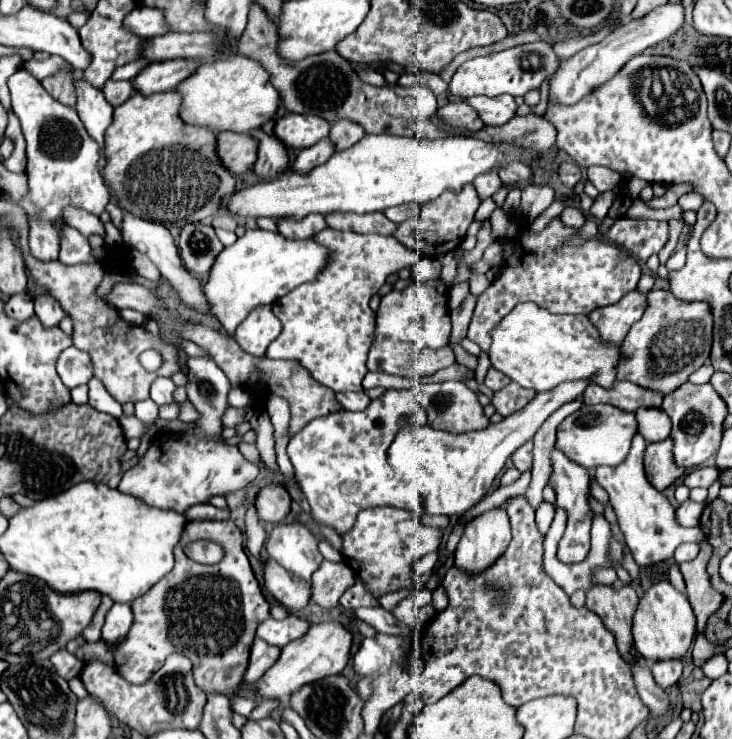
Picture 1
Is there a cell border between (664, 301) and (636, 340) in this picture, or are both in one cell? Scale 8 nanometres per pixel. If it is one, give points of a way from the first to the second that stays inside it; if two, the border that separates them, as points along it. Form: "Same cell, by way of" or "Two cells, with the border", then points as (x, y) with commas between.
Same cell, by way of (655, 325)

